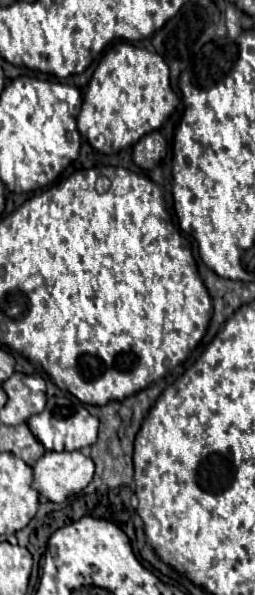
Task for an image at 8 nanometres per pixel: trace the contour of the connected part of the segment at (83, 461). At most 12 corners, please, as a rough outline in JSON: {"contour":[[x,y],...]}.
{"contour":[[45,452],[33,486],[65,502],[93,480],[83,452]]}

